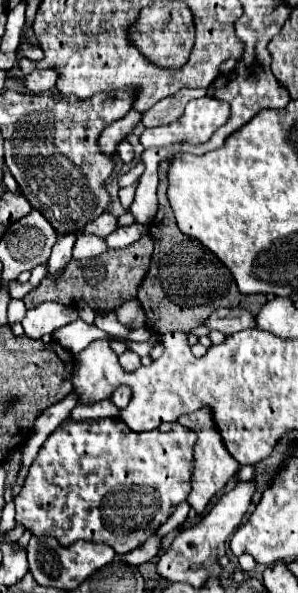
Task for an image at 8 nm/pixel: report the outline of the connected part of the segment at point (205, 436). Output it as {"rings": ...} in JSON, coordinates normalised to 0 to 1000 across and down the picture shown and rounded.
{"rings":[[[674,686],[641,700],[607,700],[607,707],[594,707],[607,717],[621,717],[628,723],[648,723],[661,730],[661,750],[654,750],[654,774],[648,774],[648,801],[641,801],[641,831],[634,831],[634,852],[674,865],[701,841],[742,828],[755,821],[755,815],[795,798],[802,781],[768,767],[768,761],[755,761],[755,747],[742,747],[742,734],[728,734],[728,717],[715,713],[715,700],[701,700],[701,686]]]}

